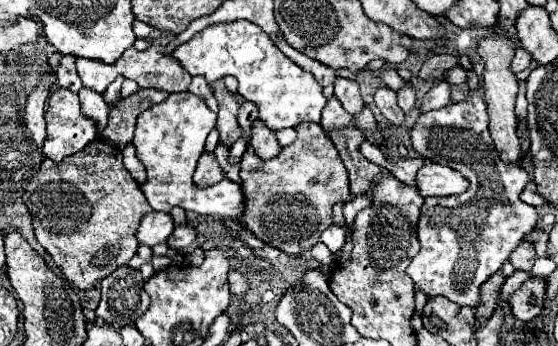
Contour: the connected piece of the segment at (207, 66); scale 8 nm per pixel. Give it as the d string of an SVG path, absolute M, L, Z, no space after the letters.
M231 21L205 27L175 49L175 57L191 75L203 75L209 83L227 75L237 77L239 93L257 103L259 119L273 131L295 127L301 121L321 121L321 109L327 103L323 87L317 83L313 73L301 69L279 47L271 37L251 21Z

